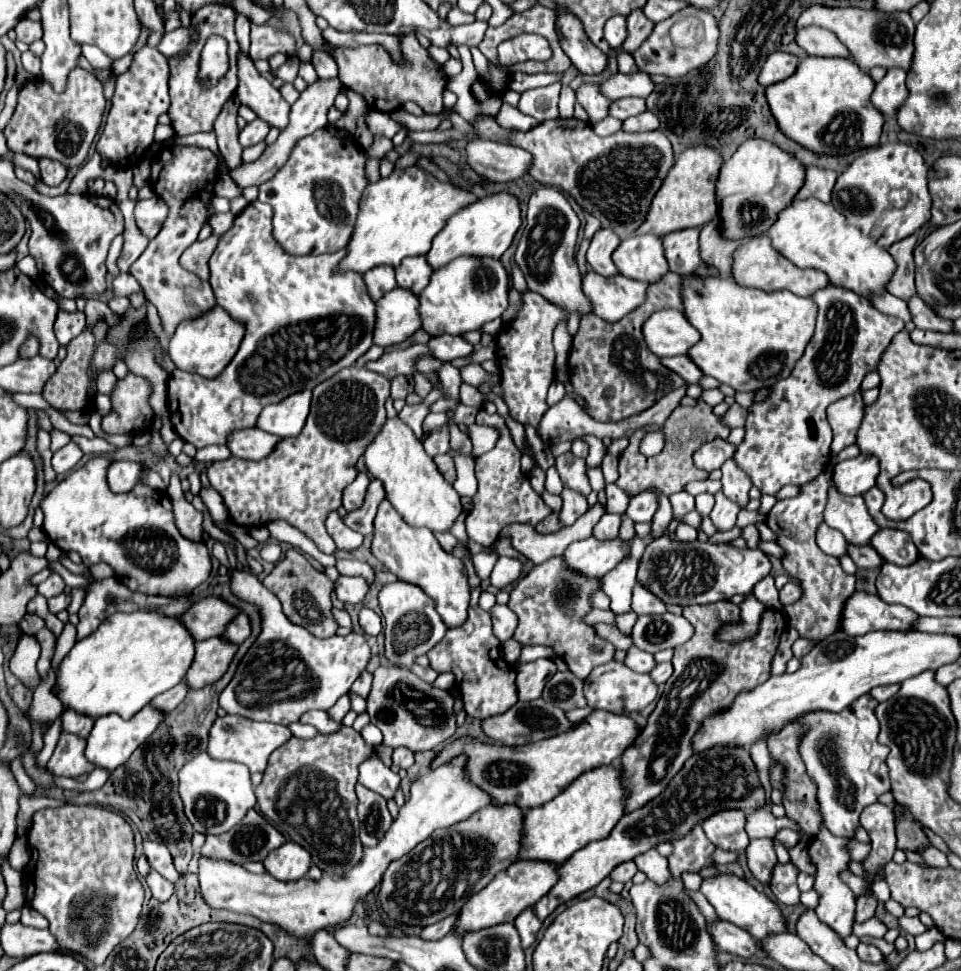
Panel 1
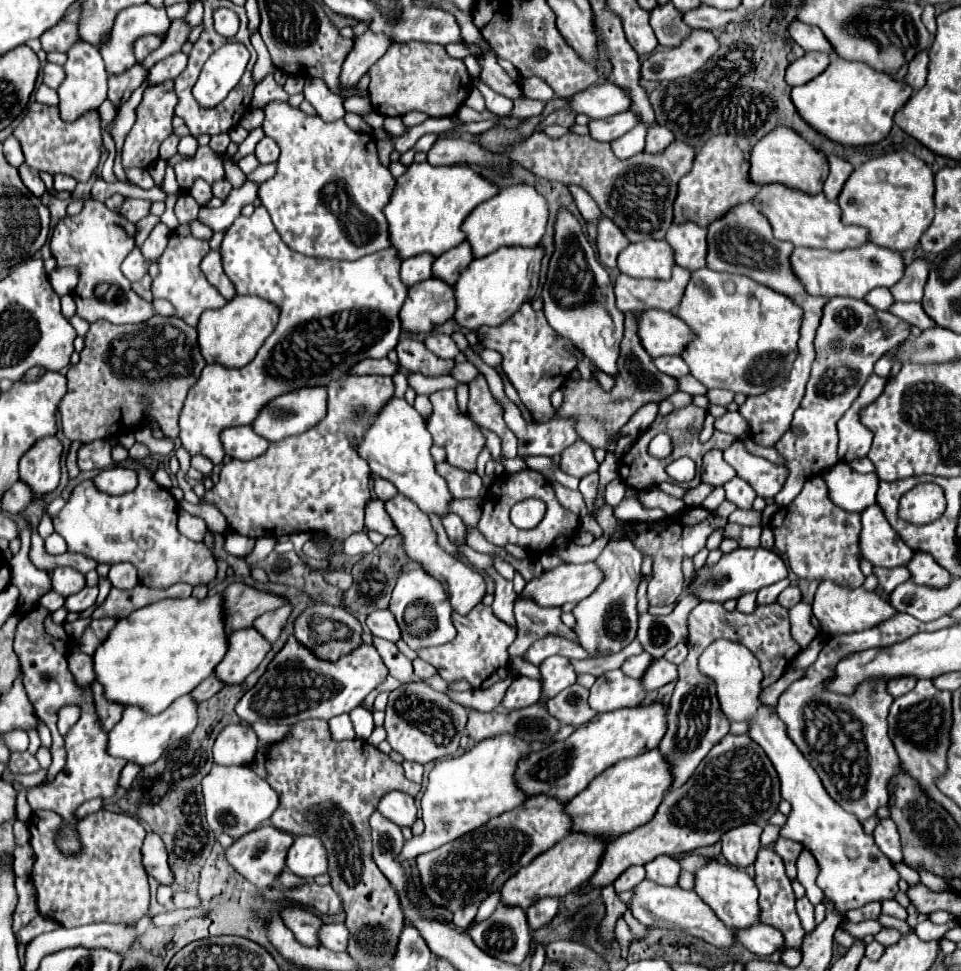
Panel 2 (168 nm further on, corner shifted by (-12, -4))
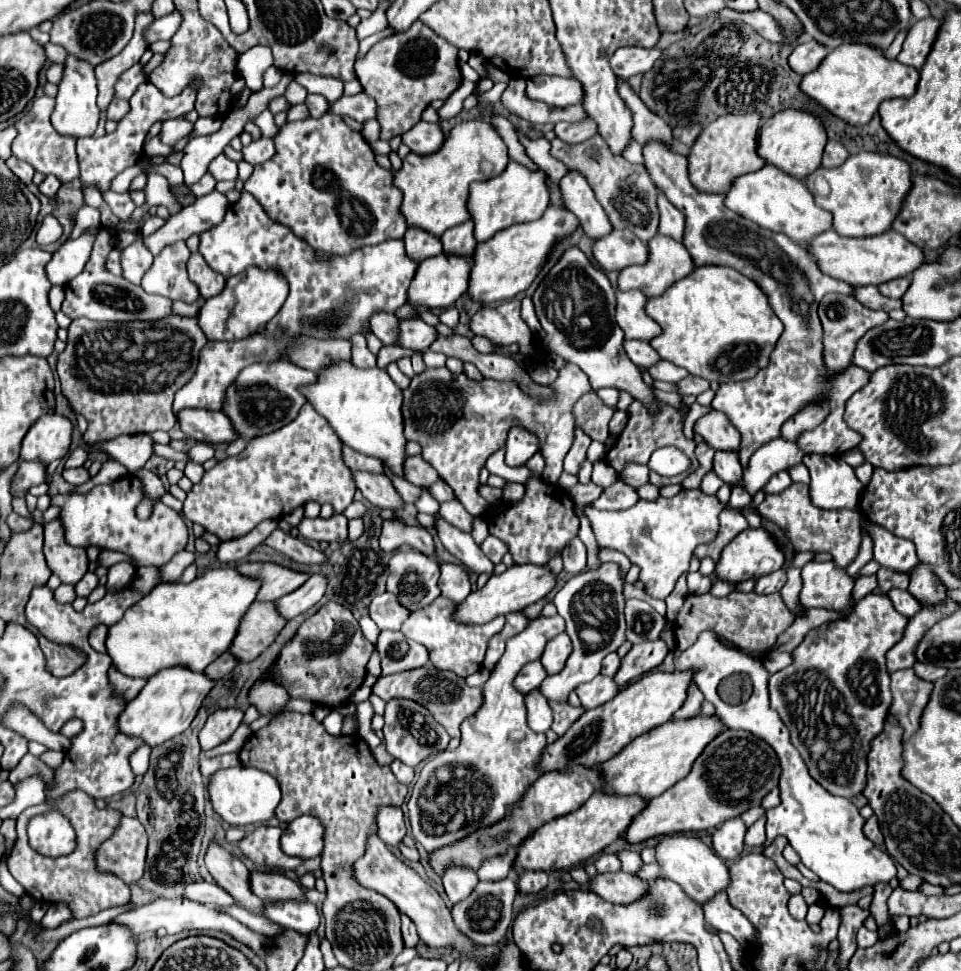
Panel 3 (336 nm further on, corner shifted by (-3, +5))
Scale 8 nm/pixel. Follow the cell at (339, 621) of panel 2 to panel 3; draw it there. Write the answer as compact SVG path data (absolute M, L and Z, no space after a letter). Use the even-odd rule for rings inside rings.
M327 602L319 608L319 612L307 618L299 626L297 634L283 646L275 662L275 670L291 696L333 708L339 704L349 704L351 692L361 686L363 676L367 674L365 666L373 648L375 646L363 638L351 612L337 602Z

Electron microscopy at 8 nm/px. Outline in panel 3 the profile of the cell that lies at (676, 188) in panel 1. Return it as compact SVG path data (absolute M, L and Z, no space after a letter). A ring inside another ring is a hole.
M743 114L743 116L721 116L709 122L703 132L699 134L697 142L689 152L689 180L699 192L709 194L727 194L733 186L733 180L759 170L765 162L757 156L757 130L761 120L757 114Z

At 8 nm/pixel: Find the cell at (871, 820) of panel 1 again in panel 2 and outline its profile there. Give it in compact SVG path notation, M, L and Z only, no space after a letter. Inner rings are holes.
M882 819L874 829L874 841L880 847L882 853L886 853L888 859L894 863L902 861L902 849L900 849L900 835L892 819Z

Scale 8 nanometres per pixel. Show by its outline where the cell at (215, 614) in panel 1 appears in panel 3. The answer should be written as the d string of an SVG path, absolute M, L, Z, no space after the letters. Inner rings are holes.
M243 562L237 564L235 570L247 578L255 578L261 582L261 588L257 592L257 602L277 600L297 590L309 578L309 574L299 574L279 564L263 564L263 562L253 562L253 564Z

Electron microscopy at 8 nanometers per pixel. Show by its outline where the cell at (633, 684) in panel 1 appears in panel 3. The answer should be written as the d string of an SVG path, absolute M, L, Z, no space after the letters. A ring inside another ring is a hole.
M599 674L597 678L585 682L577 688L577 696L579 696L583 708L597 708L597 706L605 704L607 700L615 698L617 692L619 692L617 682L611 676L603 676L603 674Z

